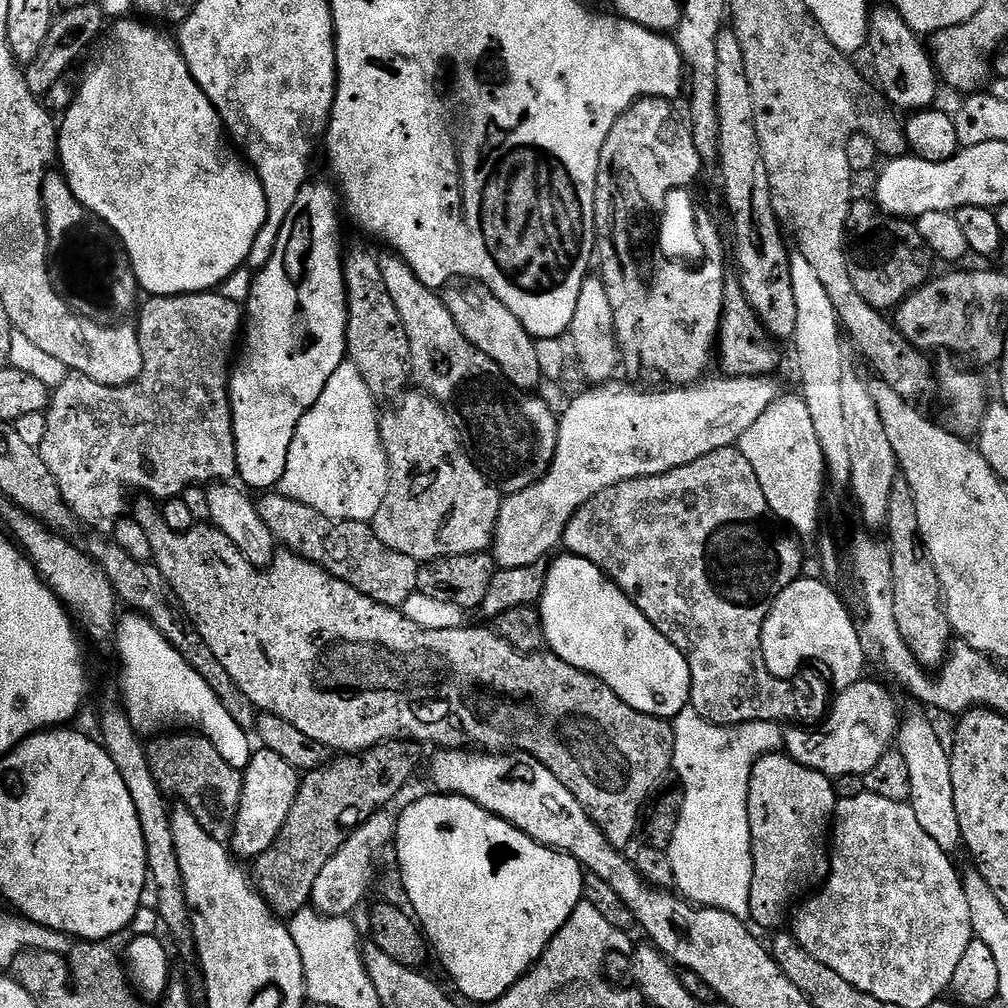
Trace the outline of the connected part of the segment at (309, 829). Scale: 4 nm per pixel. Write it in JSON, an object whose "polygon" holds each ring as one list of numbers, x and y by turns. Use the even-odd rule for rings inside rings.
{"polygon":[[412,742,380,744,376,748,369,748,367,752,337,755,331,762,307,773,301,779,294,806,290,810,290,818,286,818,286,826,282,826,278,838,274,838,270,850,256,857,250,868,251,883,270,906,273,916,291,918,297,916,303,908,309,907,312,887,318,874,322,874,326,862,330,862,330,858,338,854,342,842,346,842,353,828,366,823,374,813,387,809,388,803,411,782,412,775,420,764,419,751,421,752,421,749]]}

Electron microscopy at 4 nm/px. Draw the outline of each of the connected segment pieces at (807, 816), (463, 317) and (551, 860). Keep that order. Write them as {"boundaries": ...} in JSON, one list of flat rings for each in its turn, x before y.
{"boundaries":[[[787,754,766,755,754,766,750,774,750,794,748,795,748,817,754,858,754,878,750,882,748,920,757,929,779,929,783,925,780,923,783,922,788,907,799,896,807,897,827,877,830,871,830,829,833,827,836,806,835,783,822,773,802,766]],[[464,282,459,286,452,286,443,293,444,304,450,310,458,330,482,354,486,354,504,372,508,383,513,384,517,390,532,390,536,383,541,383,542,377,538,366,538,356,535,354,537,341,525,328,494,298,490,289,483,284]],[[431,794,416,800,404,813,399,813,396,822,396,835,394,837,394,849,396,848,396,860,400,863,400,880,404,883,404,892,412,903,411,911,418,921,429,945,440,955,446,971,452,975,456,988,468,1000,476,1004,491,1006,495,1000,502,998,518,983,524,975,539,960,546,946,566,926,566,922,574,914,574,910,582,903,584,897,584,877,586,875,579,862,573,856,567,856,565,852,556,852,547,848,536,840,532,840,525,832,518,830,510,822,498,818,493,812,487,812,482,806,478,806,472,800,464,796,451,794]]]}

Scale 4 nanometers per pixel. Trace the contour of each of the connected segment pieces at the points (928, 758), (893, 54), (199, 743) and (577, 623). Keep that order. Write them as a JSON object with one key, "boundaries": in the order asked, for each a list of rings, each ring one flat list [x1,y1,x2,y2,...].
{"boundaries":[[[912,716,903,721,898,733,898,751,906,758,910,769,910,803,918,816,919,825,946,853,961,847,960,823,954,810,954,782,950,782,952,757,946,744,940,741,936,728,924,716]],[[891,6,871,9,868,34,870,48,872,44,872,64,876,67,875,79,880,91,888,97,888,103,904,114,931,109,942,84,925,41,923,44,918,33]],[[160,734,147,741,150,774,165,797,179,802,198,818,198,826,218,843,227,845,234,834,244,778,241,769,230,766,222,754,199,734]],[[563,555,548,564,546,586,538,605,551,655,597,676,634,710,675,721,692,698,690,666,682,650,668,641,594,562]]]}

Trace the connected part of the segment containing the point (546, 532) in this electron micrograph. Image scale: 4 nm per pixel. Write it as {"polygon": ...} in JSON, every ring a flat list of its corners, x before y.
{"polygon":[[724,376,720,380,705,379,703,382,697,382,682,388,665,387,663,390,644,390,648,392,639,392,636,388,631,388,628,384,616,384,617,382,609,382,599,386,589,387,589,392,584,392,581,396,576,396,568,404,564,416,559,417,558,423,558,442,556,443,556,456,552,460,552,464,548,468,548,473,543,476,537,484,530,485,526,490,521,492,513,492,503,497,500,513,498,514,498,522,496,523,496,539,494,541,494,555,496,563,500,568,517,568,518,566,530,566,531,564,541,563,545,559,547,552,555,553,558,545,563,541,564,531,568,523,574,518,577,511,582,506,586,506,586,502,590,502,598,494,602,494,606,490,610,490,614,486,618,486,623,480,637,480,643,476,661,476,675,468,686,466,690,462,698,462,698,458,708,456,712,452,717,452,723,448,731,448,739,445,742,434,746,434,746,430,750,430,750,426,754,426,754,422,758,422,758,418,762,418,762,414,766,414,767,410,778,399,776,393,775,379,766,376]]}

